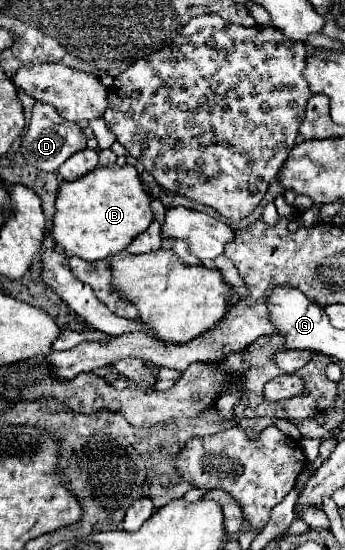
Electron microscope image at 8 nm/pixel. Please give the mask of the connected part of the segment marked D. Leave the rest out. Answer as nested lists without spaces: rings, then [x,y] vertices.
[[[36,101],[34,111],[32,111],[32,119],[28,125],[26,135],[22,137],[22,157],[26,159],[28,165],[38,167],[42,171],[56,171],[68,157],[72,157],[74,153],[86,149],[86,137],[82,133],[82,129],[78,127],[78,123],[70,123],[66,119],[62,119],[56,109],[48,103],[40,103]]]

